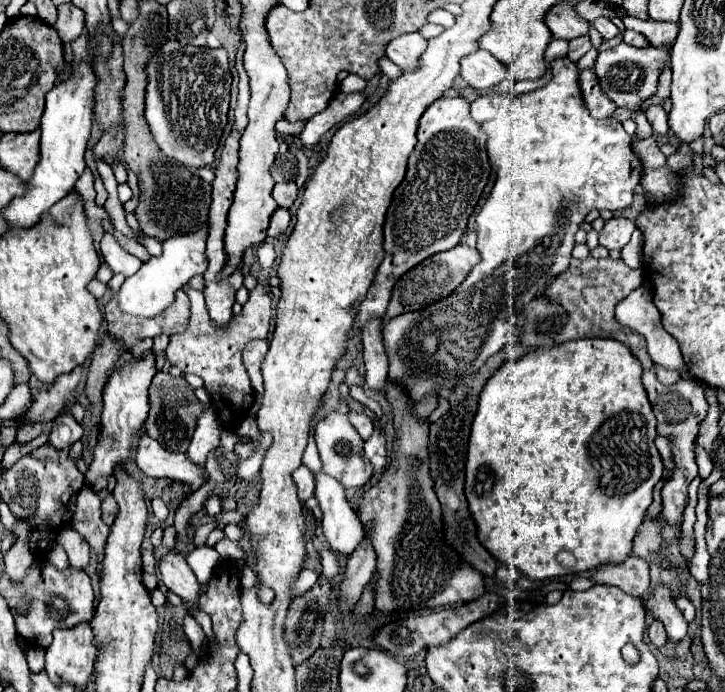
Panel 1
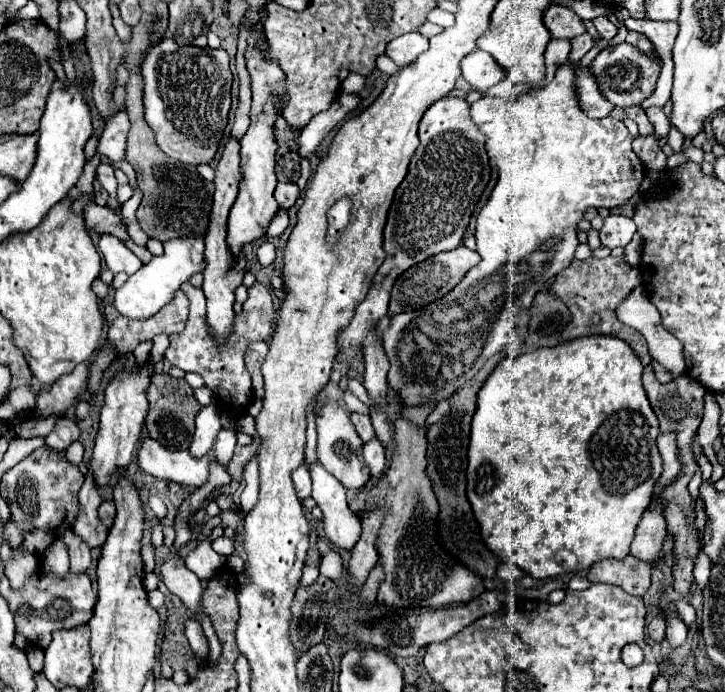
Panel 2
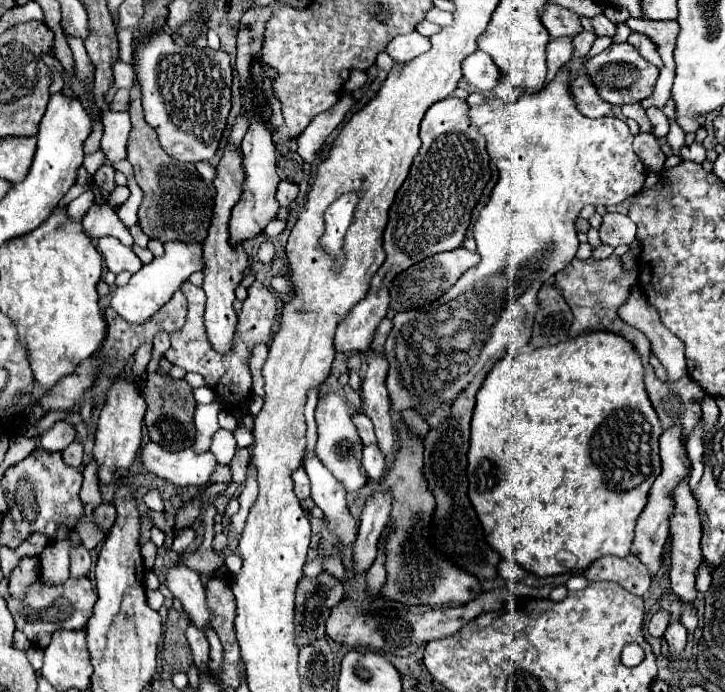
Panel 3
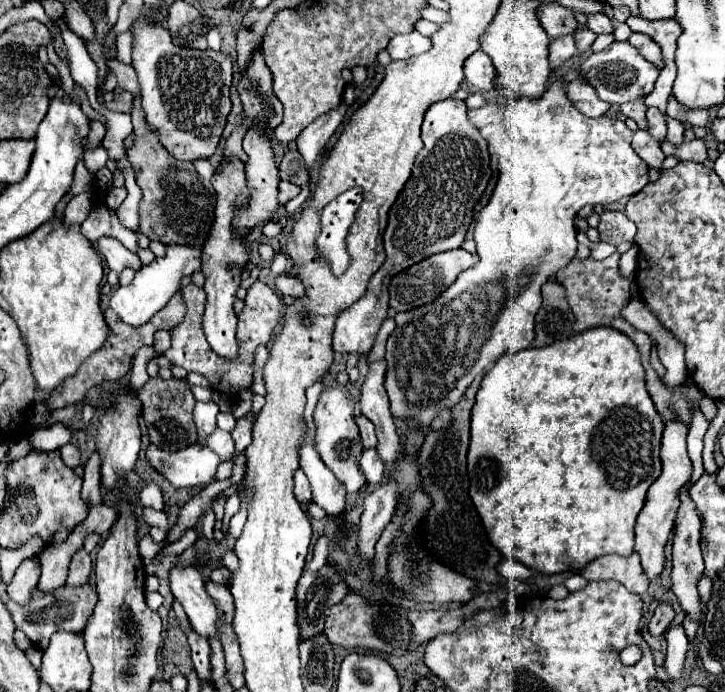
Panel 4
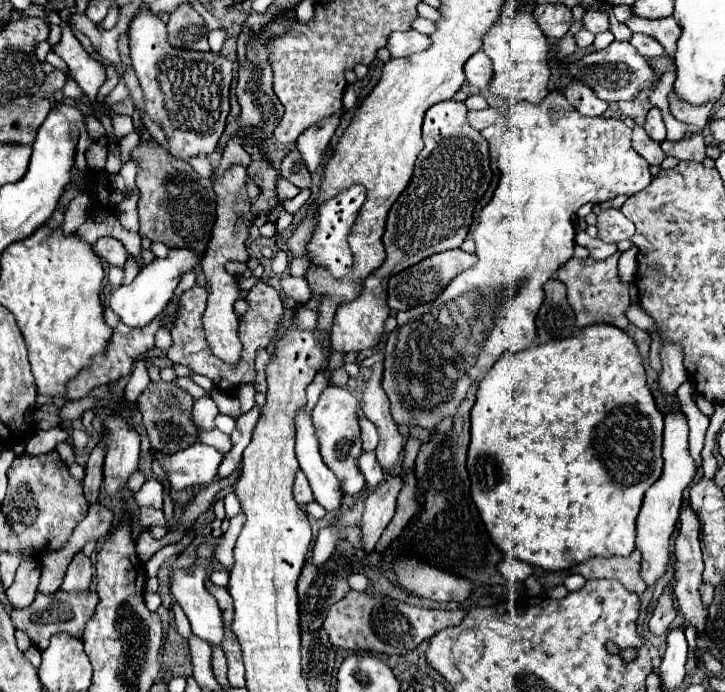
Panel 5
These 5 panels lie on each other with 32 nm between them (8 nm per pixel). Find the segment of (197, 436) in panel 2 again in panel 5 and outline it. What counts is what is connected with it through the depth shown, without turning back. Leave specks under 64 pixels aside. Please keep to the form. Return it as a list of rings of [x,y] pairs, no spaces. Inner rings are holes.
[[[200,398],[194,404],[194,422],[202,430],[214,430],[214,418],[218,416],[218,406],[212,398]]]

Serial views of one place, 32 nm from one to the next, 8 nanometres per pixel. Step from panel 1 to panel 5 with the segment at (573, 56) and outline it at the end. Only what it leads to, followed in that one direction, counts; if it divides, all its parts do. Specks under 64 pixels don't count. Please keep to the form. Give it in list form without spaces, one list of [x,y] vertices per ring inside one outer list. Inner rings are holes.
[[[584,28],[580,32],[576,32],[574,38],[576,38],[576,44],[578,44],[580,50],[588,50],[592,46],[592,42],[594,42],[594,34],[588,32],[588,30],[584,30]]]

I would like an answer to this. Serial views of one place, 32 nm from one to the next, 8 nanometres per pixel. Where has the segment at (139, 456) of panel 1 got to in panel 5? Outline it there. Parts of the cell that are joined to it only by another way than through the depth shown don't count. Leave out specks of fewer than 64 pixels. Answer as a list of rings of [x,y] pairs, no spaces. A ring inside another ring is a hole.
[[[196,442],[186,450],[174,454],[164,454],[152,448],[150,456],[164,468],[174,490],[207,485],[216,477],[218,466],[222,462],[222,454],[202,442]]]

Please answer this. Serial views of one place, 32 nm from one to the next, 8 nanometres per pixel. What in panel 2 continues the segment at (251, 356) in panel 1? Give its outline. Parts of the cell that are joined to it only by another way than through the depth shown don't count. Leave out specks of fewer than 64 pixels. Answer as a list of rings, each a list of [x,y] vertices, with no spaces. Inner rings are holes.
[[[252,342],[248,348],[246,348],[246,354],[244,354],[244,362],[246,362],[246,368],[252,376],[252,388],[254,388],[254,394],[258,398],[264,396],[264,380],[262,380],[262,374],[260,374],[260,366],[266,358],[266,352],[268,352],[268,344],[266,342]]]

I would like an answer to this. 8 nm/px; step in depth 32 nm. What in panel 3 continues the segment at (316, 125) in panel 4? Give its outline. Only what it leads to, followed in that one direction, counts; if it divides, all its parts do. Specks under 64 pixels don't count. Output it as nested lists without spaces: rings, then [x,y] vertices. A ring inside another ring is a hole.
[[[342,94],[338,104],[334,104],[328,112],[322,112],[320,116],[316,116],[308,128],[304,128],[304,132],[296,138],[298,142],[298,154],[306,160],[312,162],[316,152],[320,150],[320,146],[324,144],[326,136],[344,120],[346,112],[354,106],[354,98]]]

